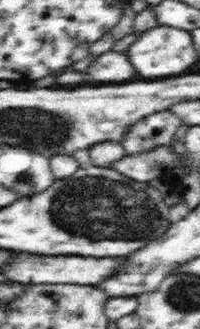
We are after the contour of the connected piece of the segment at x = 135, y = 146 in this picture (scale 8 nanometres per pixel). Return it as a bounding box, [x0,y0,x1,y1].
[121,109,183,152]

